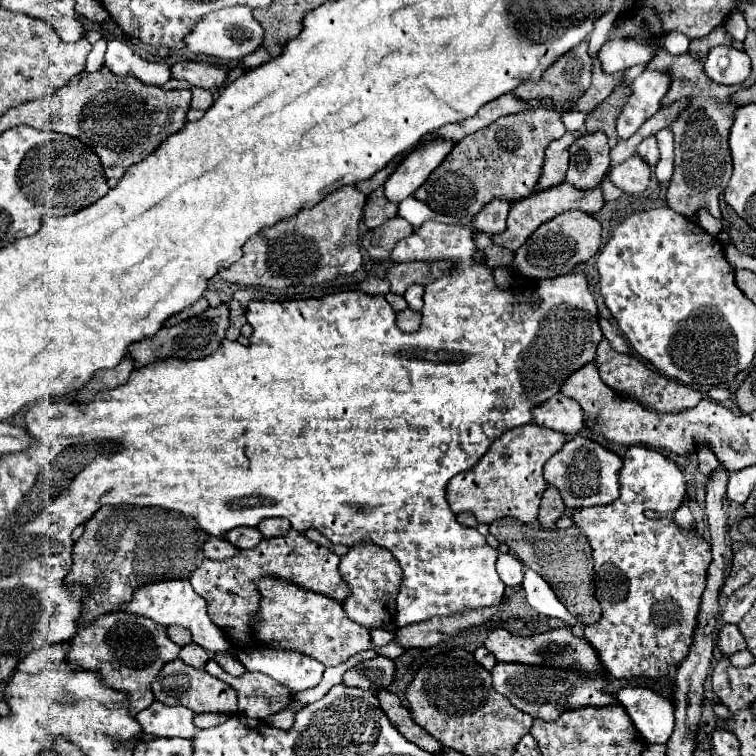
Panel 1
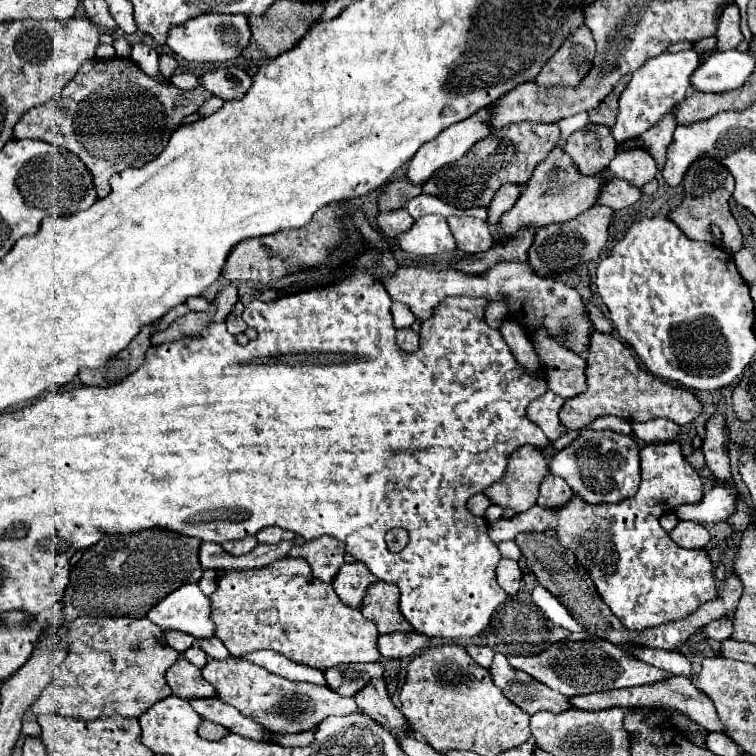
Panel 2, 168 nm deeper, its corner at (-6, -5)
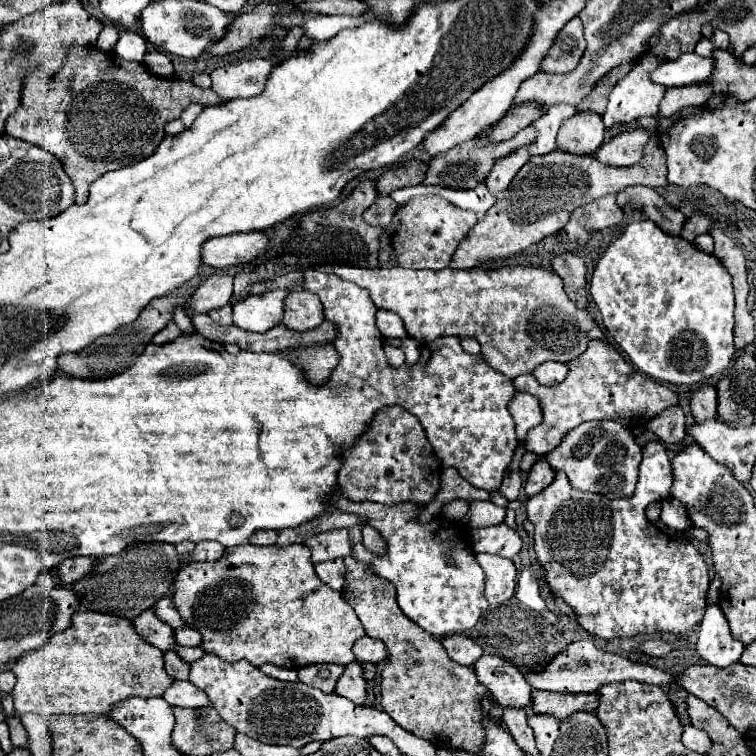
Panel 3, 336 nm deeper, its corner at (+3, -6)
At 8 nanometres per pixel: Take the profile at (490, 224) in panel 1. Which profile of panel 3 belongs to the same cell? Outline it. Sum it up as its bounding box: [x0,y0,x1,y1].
[486,147,530,197]

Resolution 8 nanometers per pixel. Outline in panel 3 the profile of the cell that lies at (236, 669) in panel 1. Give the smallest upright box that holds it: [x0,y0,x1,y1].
[174,625,202,647]

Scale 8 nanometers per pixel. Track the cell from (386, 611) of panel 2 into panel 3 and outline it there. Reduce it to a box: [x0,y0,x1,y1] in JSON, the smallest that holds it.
[342,555,502,755]

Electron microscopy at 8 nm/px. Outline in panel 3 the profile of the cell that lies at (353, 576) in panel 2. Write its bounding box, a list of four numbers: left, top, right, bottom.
[314,559,346,591]

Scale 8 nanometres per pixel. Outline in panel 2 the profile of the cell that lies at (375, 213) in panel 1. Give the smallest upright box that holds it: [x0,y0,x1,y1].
[379,176,423,212]

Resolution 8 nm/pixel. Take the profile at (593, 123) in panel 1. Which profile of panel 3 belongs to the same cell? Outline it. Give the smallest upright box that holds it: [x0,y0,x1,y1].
[576,63,634,115]

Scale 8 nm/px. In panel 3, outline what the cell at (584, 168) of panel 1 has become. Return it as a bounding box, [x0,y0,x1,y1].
[558,113,604,155]

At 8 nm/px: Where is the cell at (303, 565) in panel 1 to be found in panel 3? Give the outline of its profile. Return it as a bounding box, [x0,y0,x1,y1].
[304,529,350,565]

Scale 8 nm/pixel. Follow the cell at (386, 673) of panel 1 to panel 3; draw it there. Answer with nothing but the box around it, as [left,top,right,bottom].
[298,665,344,693]

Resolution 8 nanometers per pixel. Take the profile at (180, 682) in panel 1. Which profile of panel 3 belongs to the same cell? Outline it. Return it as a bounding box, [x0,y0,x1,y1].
[164,651,190,681]

